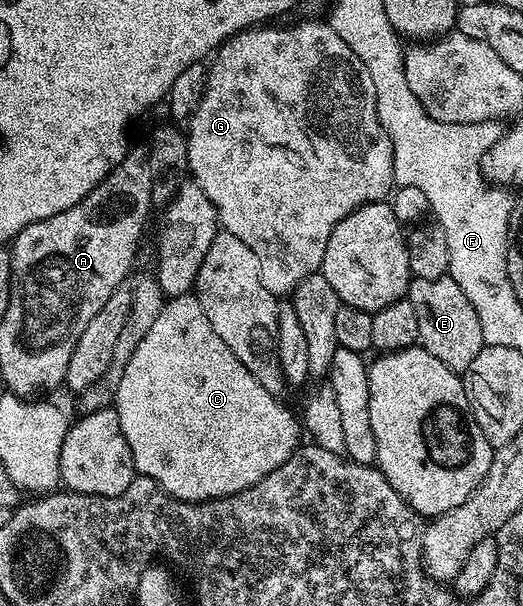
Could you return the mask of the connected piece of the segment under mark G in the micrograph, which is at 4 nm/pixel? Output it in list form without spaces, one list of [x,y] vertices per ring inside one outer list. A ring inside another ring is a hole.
[[[327,21],[300,22],[297,26],[276,25],[280,24],[249,28],[236,37],[228,39],[219,50],[215,51],[211,59],[212,66],[210,62],[210,69],[206,74],[204,95],[186,126],[188,145],[186,170],[191,181],[196,182],[198,188],[211,200],[219,225],[227,233],[238,236],[238,240],[242,240],[242,244],[246,244],[246,248],[254,252],[266,292],[277,296],[288,296],[296,289],[299,282],[306,280],[306,276],[320,270],[326,252],[326,240],[330,240],[330,232],[341,220],[350,216],[350,212],[354,212],[359,206],[364,206],[368,202],[383,202],[393,193],[394,160],[392,141],[388,139],[388,134],[378,120],[374,84],[370,84],[370,72],[366,72],[362,60],[358,60],[350,44],[346,44],[346,40],[342,40],[342,36],[338,36],[338,32],[334,32],[334,28]]]

